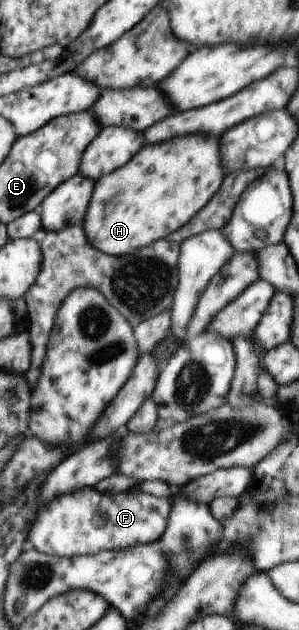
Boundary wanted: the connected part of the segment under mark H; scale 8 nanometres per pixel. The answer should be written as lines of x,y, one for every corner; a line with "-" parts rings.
192,134
182,136
182,141
164,141
164,143
146,144
138,150
138,153
125,163
124,166
114,170
112,173
102,176
99,180
95,181
94,191
91,195
91,200
87,209
87,213
83,218
82,224
85,228
85,234
88,241
102,253
108,254
109,256
122,257
122,255
133,254
134,251
148,247
152,241
158,241
168,237
170,233
174,233
176,229
180,229
182,225
186,225
192,217
196,215
202,209
211,197
216,193
216,190
222,185
222,180
226,175
221,161
221,153
219,152
219,139
214,136
207,136
206,134

